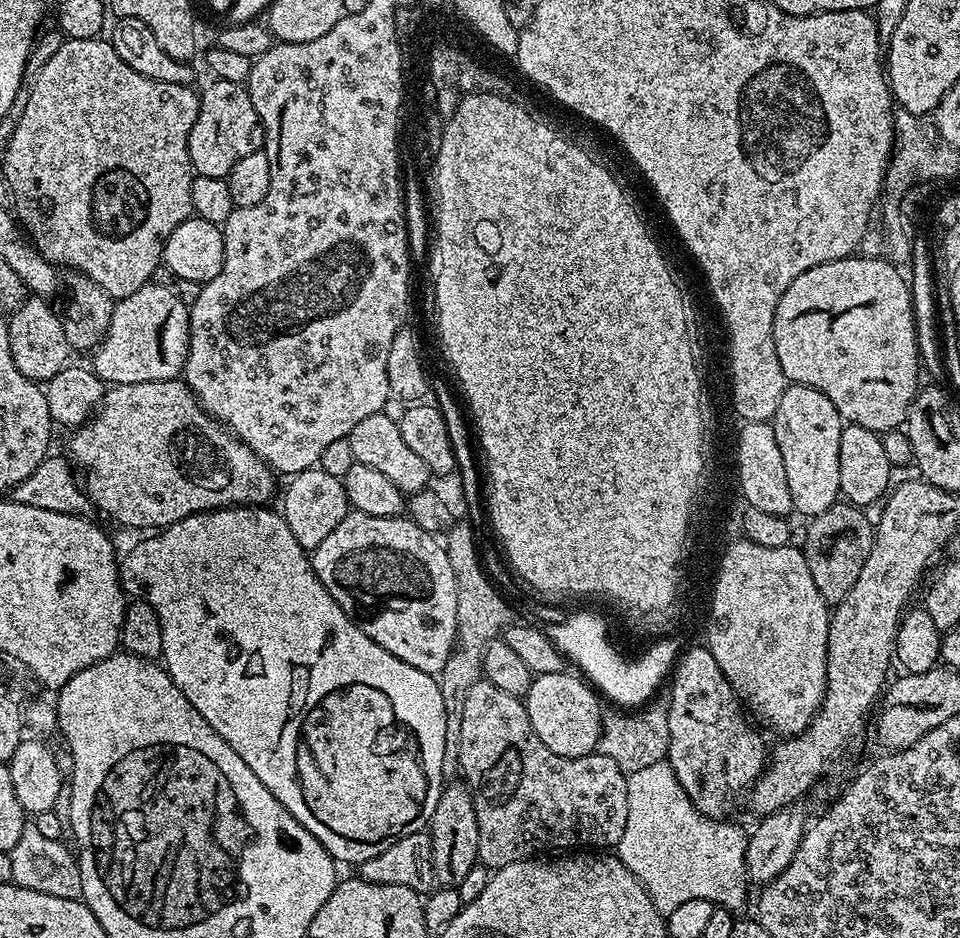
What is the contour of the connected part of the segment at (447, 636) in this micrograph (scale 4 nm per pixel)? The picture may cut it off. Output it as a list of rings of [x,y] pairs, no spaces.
[[[352,510],[317,548],[311,549],[310,559],[318,582],[330,590],[330,598],[382,650],[394,654],[402,662],[429,674],[439,674],[446,658],[454,650],[458,590],[454,570],[450,567],[447,547],[435,535],[422,530],[413,521],[400,516],[378,518]]]

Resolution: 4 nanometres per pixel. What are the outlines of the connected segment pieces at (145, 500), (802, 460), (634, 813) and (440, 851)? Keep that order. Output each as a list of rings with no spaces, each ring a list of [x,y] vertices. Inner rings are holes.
[[[180,378],[159,380],[158,382],[118,384],[109,387],[105,391],[104,399],[100,401],[90,419],[81,424],[69,436],[72,437],[68,440],[69,453],[67,452],[67,455],[70,457],[71,463],[82,473],[82,484],[87,491],[89,501],[91,501],[95,508],[97,506],[100,511],[105,512],[110,519],[117,520],[118,523],[125,524],[128,528],[152,528],[148,530],[159,530],[161,528],[169,528],[171,524],[187,516],[193,516],[199,512],[212,512],[216,508],[264,506],[269,503],[268,499],[276,492],[278,476],[277,473],[272,471],[272,467],[262,458],[258,458],[258,454],[254,454],[254,450],[250,450],[250,446],[246,446],[237,436],[232,435],[220,421],[215,420],[197,402],[195,394],[188,389],[188,385]]]
[[[789,383],[770,423],[774,438],[778,438],[778,450],[782,450],[793,509],[801,512],[804,518],[822,514],[837,503],[840,496],[838,442],[842,442],[845,421],[840,419],[838,410],[834,410],[834,402],[830,402],[826,394],[805,384]]]
[[[662,759],[628,776],[626,830],[622,830],[618,855],[620,861],[634,873],[641,886],[650,894],[661,914],[682,906],[682,902],[690,902],[690,898],[702,898],[714,906],[737,910],[747,902],[748,888],[750,889],[746,870],[749,833],[743,832],[736,824],[728,823],[732,822],[721,822],[703,816],[690,802],[686,790],[682,790],[667,759]]]
[[[463,782],[445,783],[438,806],[434,806],[434,814],[430,821],[432,837],[432,861],[437,885],[459,886],[462,878],[478,862],[478,818],[474,814],[472,791]]]

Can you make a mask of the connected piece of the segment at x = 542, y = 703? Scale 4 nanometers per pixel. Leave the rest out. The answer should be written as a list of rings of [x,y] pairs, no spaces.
[[[565,670],[558,674],[536,676],[526,697],[526,707],[532,728],[538,734],[538,738],[542,738],[542,742],[546,742],[546,746],[554,754],[564,756],[567,760],[579,760],[591,757],[597,751],[601,733],[600,702],[602,703],[602,700],[579,675],[571,676],[570,672]]]

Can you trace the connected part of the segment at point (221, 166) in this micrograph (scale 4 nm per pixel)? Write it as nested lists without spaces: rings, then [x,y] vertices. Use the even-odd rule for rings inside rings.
[[[217,79],[211,83],[205,92],[199,93],[198,118],[194,118],[194,130],[190,130],[188,153],[195,175],[227,178],[241,158],[257,151],[258,142],[264,139],[264,129],[244,84]]]

